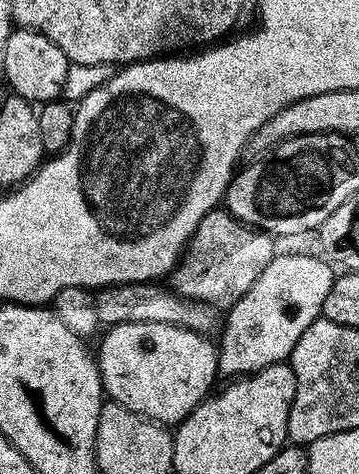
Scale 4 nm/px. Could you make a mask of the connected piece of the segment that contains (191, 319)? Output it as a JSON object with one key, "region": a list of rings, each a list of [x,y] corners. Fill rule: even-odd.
{"region":[[[130,282],[126,286],[103,289],[96,297],[97,318],[101,325],[111,326],[128,322],[170,323],[198,333],[209,333],[216,322],[217,309],[206,302],[183,297],[169,287],[162,288],[156,282]]]}

